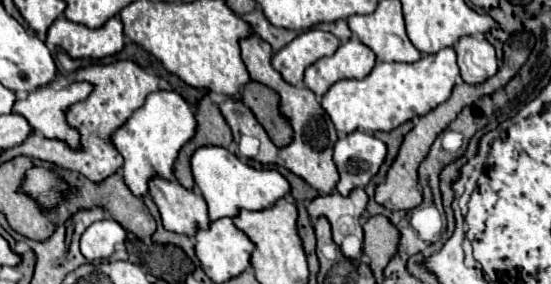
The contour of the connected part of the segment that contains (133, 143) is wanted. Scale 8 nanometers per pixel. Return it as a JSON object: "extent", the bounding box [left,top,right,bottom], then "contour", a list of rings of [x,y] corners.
{"extent":[110,91,196,195],"contour":[[[154,91],[146,97],[146,103],[138,107],[130,115],[130,119],[114,131],[110,137],[110,143],[116,147],[116,151],[122,155],[122,177],[128,189],[134,195],[144,195],[148,191],[148,179],[154,175],[160,175],[164,179],[172,179],[172,165],[180,151],[180,147],[194,135],[196,131],[196,119],[188,103],[176,93],[176,91]]]}

